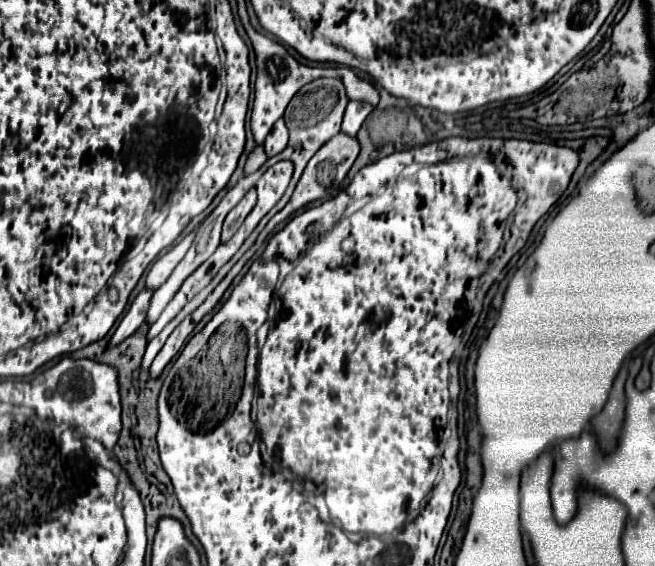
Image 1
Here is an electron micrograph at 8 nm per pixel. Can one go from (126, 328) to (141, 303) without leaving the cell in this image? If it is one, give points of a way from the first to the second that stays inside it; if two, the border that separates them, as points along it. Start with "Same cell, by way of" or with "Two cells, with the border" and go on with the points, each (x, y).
Same cell, by way of (133, 319)

